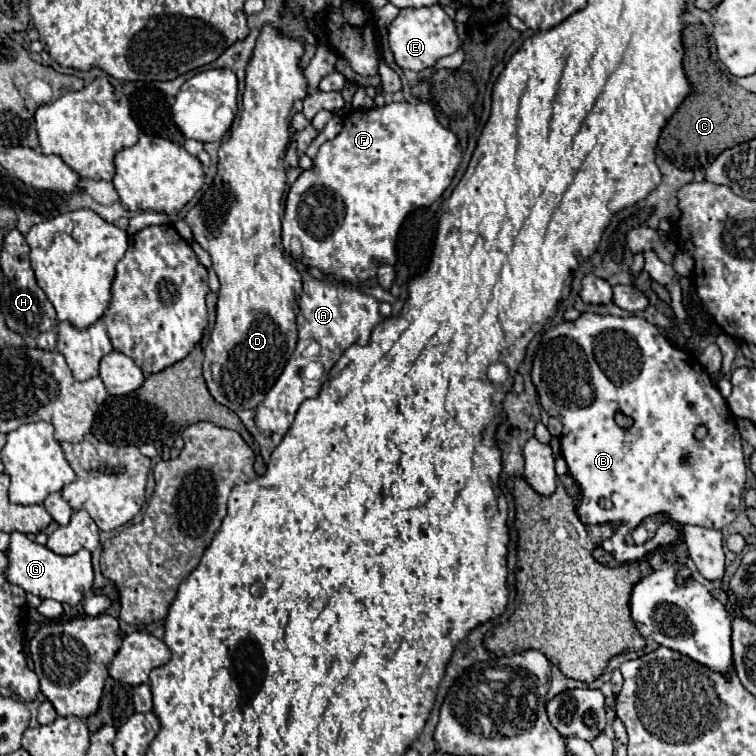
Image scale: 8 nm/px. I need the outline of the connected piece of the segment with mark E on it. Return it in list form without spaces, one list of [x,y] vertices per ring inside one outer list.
[[[430,5],[420,9],[414,9],[414,7],[400,9],[398,17],[388,27],[388,43],[398,67],[410,69],[410,71],[422,71],[426,67],[432,67],[440,57],[452,55],[460,45],[454,31],[454,23],[440,5]]]

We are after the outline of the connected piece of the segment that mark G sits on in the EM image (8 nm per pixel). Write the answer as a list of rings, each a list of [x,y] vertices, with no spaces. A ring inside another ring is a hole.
[[[10,533],[10,545],[6,551],[8,557],[8,569],[6,569],[6,579],[12,585],[22,587],[26,593],[32,593],[40,599],[56,599],[60,603],[68,605],[78,605],[84,595],[92,589],[94,573],[92,573],[92,563],[90,563],[90,551],[82,549],[76,555],[62,557],[52,553],[50,549],[34,543],[28,539],[24,533]]]

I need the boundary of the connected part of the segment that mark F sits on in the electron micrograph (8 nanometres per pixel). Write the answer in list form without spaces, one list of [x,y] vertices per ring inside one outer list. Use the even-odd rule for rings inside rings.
[[[402,101],[402,103],[384,105],[380,109],[356,109],[356,111],[352,111],[352,115],[344,117],[344,127],[340,131],[340,135],[334,137],[332,141],[326,141],[318,149],[318,155],[314,159],[312,169],[302,171],[302,175],[290,187],[290,193],[288,193],[288,199],[286,199],[284,223],[282,223],[284,237],[290,237],[290,235],[298,235],[300,237],[300,241],[302,241],[302,263],[304,265],[318,267],[318,269],[322,269],[324,273],[328,273],[328,275],[332,275],[336,279],[346,279],[346,281],[352,281],[352,283],[366,281],[366,279],[370,279],[370,277],[376,275],[376,269],[380,265],[394,265],[396,263],[396,237],[398,237],[398,229],[400,229],[402,221],[406,219],[406,215],[412,209],[416,209],[416,207],[428,207],[436,199],[442,197],[442,193],[450,187],[460,161],[462,161],[462,149],[460,149],[458,137],[450,129],[446,129],[446,127],[442,127],[438,123],[436,113],[434,113],[434,109],[428,103],[412,105],[412,103]]]

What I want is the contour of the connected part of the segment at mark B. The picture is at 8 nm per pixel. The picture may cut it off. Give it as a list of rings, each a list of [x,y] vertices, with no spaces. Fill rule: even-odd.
[[[592,311],[582,313],[576,321],[562,321],[558,325],[546,329],[542,333],[542,337],[540,337],[540,345],[538,345],[534,361],[532,361],[532,383],[534,383],[536,391],[538,391],[538,399],[540,399],[540,405],[544,407],[544,411],[548,415],[556,415],[564,425],[562,435],[560,435],[560,449],[562,449],[562,457],[564,457],[564,461],[568,465],[568,473],[576,481],[576,485],[580,487],[580,493],[582,493],[582,499],[580,499],[580,505],[578,505],[580,521],[584,525],[608,523],[608,521],[620,523],[618,531],[610,539],[602,541],[602,547],[606,551],[612,553],[612,549],[626,543],[626,535],[632,533],[646,517],[652,517],[652,515],[666,515],[666,517],[670,517],[672,521],[676,521],[680,525],[690,523],[690,525],[712,527],[712,529],[722,529],[724,525],[728,525],[728,523],[732,523],[736,519],[736,515],[740,511],[742,489],[744,489],[744,483],[746,483],[746,461],[744,461],[744,453],[742,453],[742,437],[738,433],[736,419],[730,415],[724,397],[720,395],[720,391],[710,381],[704,367],[692,355],[688,355],[686,351],[672,347],[662,333],[658,337],[658,327],[656,325],[648,323],[644,317],[634,317],[634,315],[630,315],[630,317],[612,317],[612,315],[598,315],[598,313],[592,313]],[[616,413],[624,413],[624,415],[632,417],[634,425],[630,429],[620,429],[616,425],[616,421],[614,421]],[[698,425],[704,425],[708,429],[708,435],[702,439],[702,443],[698,443],[694,439],[694,431],[696,431]],[[602,497],[612,499],[612,509],[604,509],[600,505]]]

